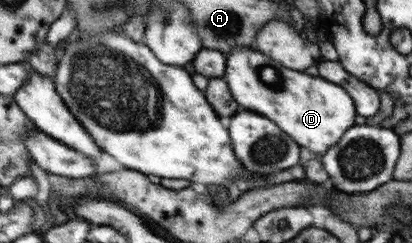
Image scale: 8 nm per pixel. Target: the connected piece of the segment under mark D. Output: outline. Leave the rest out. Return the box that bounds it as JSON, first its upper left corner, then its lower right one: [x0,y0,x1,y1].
[221,47,354,155]

